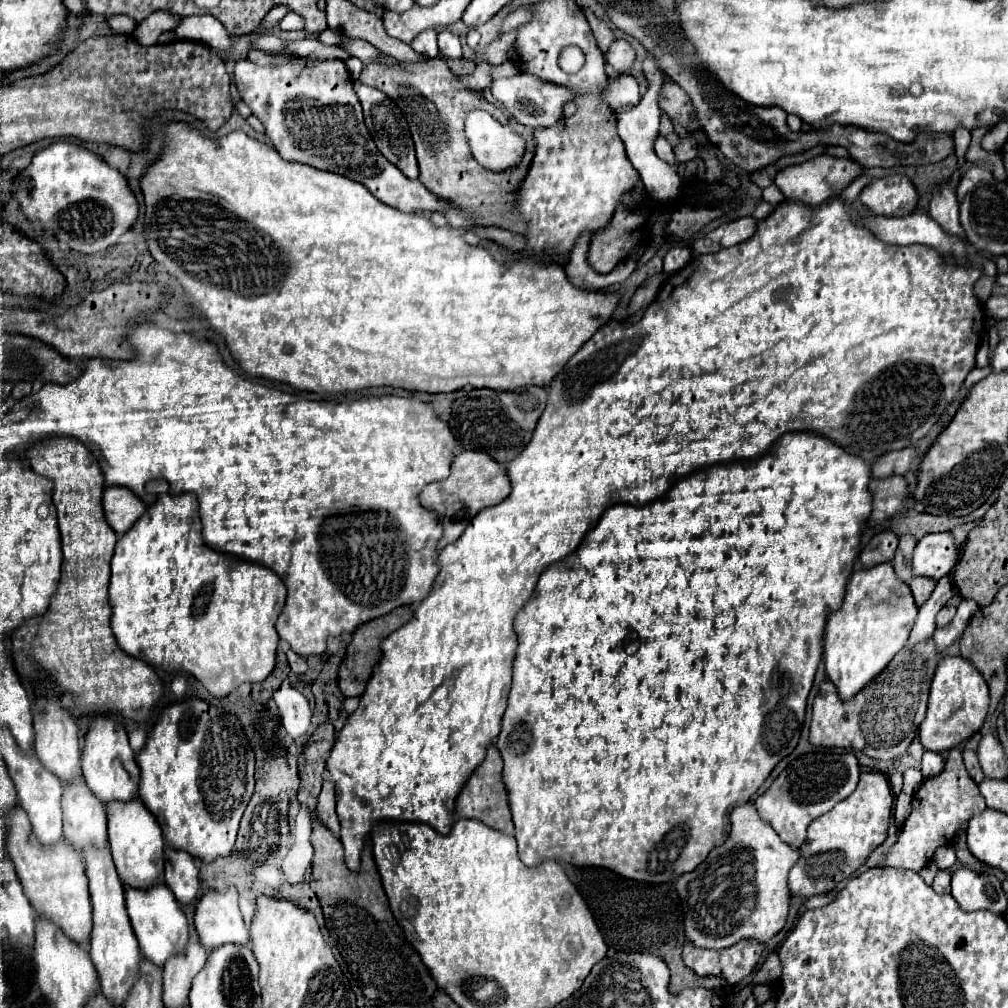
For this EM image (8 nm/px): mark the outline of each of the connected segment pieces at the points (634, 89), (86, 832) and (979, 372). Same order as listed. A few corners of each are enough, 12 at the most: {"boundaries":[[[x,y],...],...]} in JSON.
{"boundaries":[[[631,75],[609,77],[605,103],[623,113],[641,99],[637,79]],[[83,777],[63,787],[63,835],[107,845],[105,805]],[[991,365],[975,367],[967,379],[965,387],[971,389],[979,379],[991,373]]]}

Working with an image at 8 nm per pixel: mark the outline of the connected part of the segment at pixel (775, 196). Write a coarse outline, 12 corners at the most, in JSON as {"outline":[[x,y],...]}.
{"outline":[[777,185],[763,189],[763,199],[771,205],[785,201]]}

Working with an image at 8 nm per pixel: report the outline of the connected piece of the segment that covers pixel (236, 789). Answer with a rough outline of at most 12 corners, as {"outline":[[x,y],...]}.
{"outline":[[163,709],[139,797],[165,843],[229,855],[255,789],[237,715]]}

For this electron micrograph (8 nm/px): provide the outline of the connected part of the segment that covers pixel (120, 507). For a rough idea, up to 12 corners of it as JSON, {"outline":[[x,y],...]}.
{"outline":[[105,487],[105,519],[123,535],[147,505],[127,487]]}

